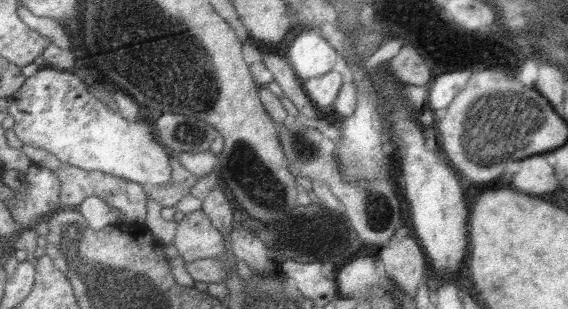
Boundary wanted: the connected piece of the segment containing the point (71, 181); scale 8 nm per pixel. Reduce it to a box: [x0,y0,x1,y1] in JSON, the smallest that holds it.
[20,147,148,225]

